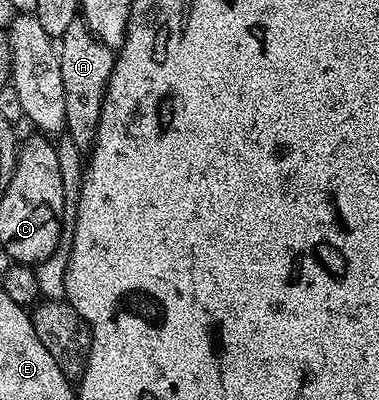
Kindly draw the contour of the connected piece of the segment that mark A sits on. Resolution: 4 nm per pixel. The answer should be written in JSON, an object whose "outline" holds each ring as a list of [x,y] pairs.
{"outline":[[[79,18],[72,22],[69,30],[65,30],[57,51],[61,66],[61,86],[65,98],[67,123],[65,132],[72,136],[73,142],[79,149],[87,150],[95,143],[97,126],[101,122],[101,106],[115,65],[115,56],[112,49],[102,44]]]}

